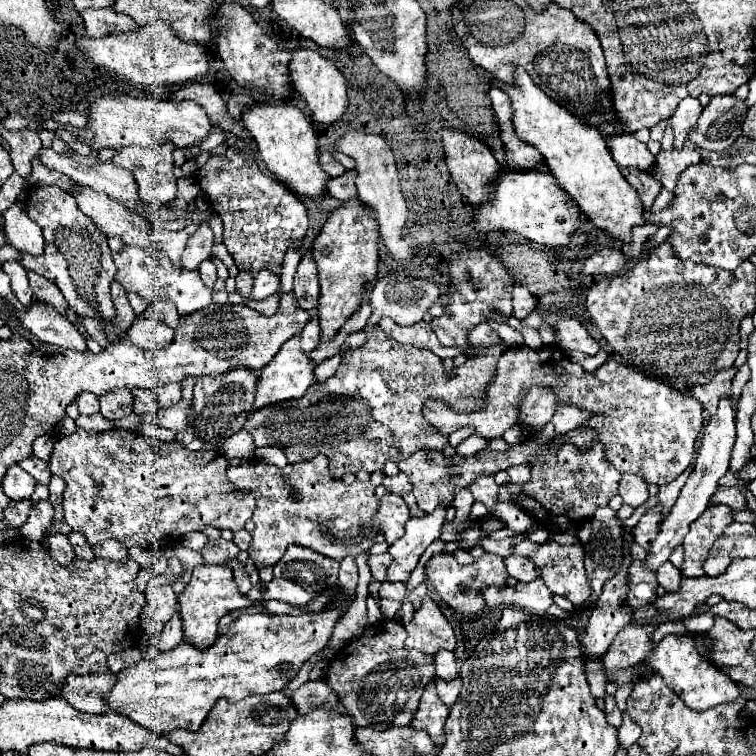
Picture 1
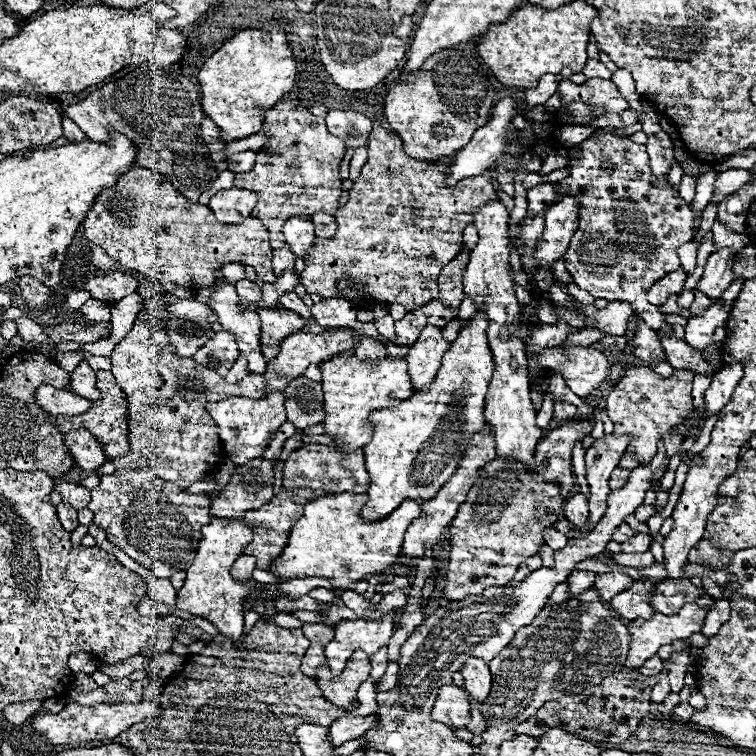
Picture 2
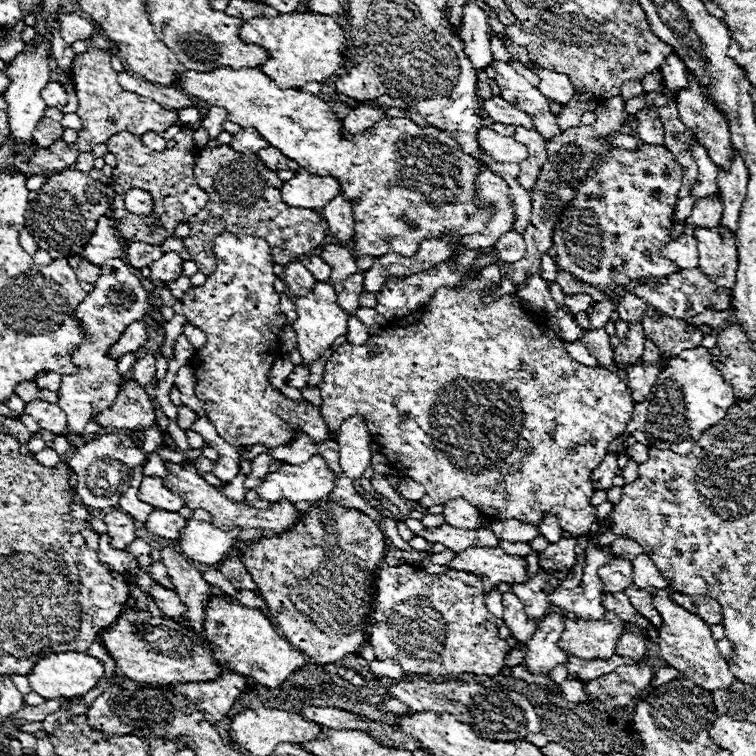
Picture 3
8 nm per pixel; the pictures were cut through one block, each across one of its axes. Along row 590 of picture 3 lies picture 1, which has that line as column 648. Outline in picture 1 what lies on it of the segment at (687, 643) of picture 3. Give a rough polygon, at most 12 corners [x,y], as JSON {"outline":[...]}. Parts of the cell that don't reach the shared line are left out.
{"outline":[[666,636],[646,666],[686,702],[708,710],[740,690],[694,648]]}

